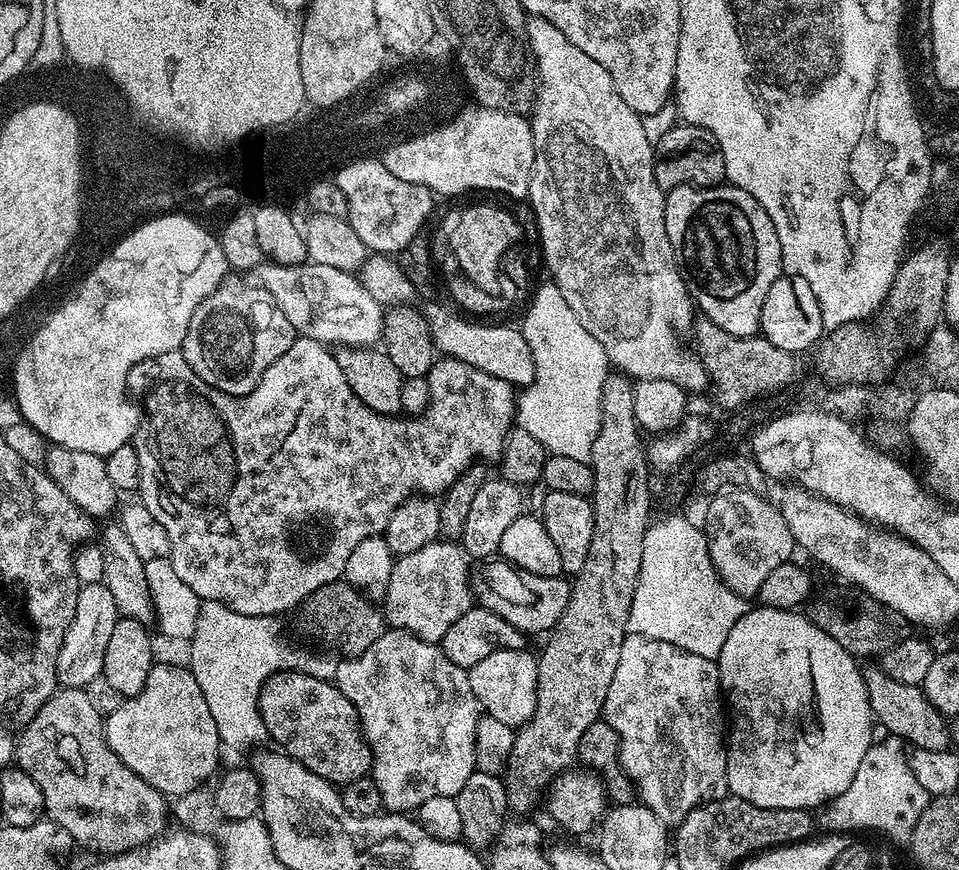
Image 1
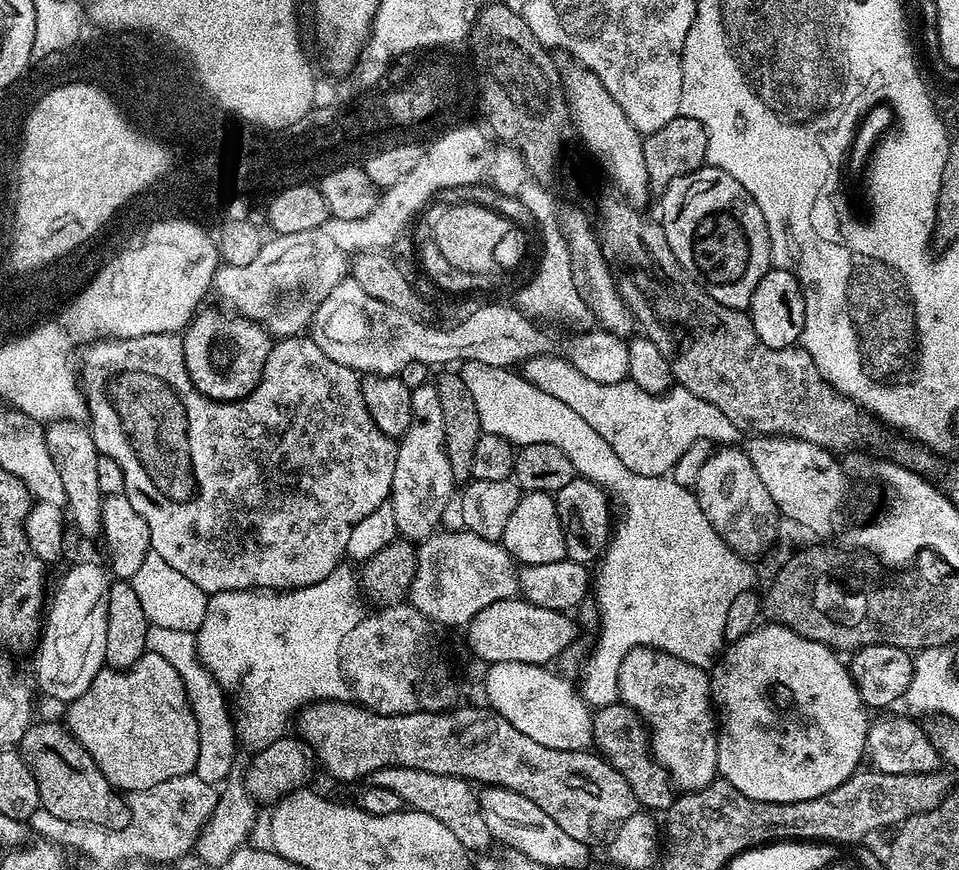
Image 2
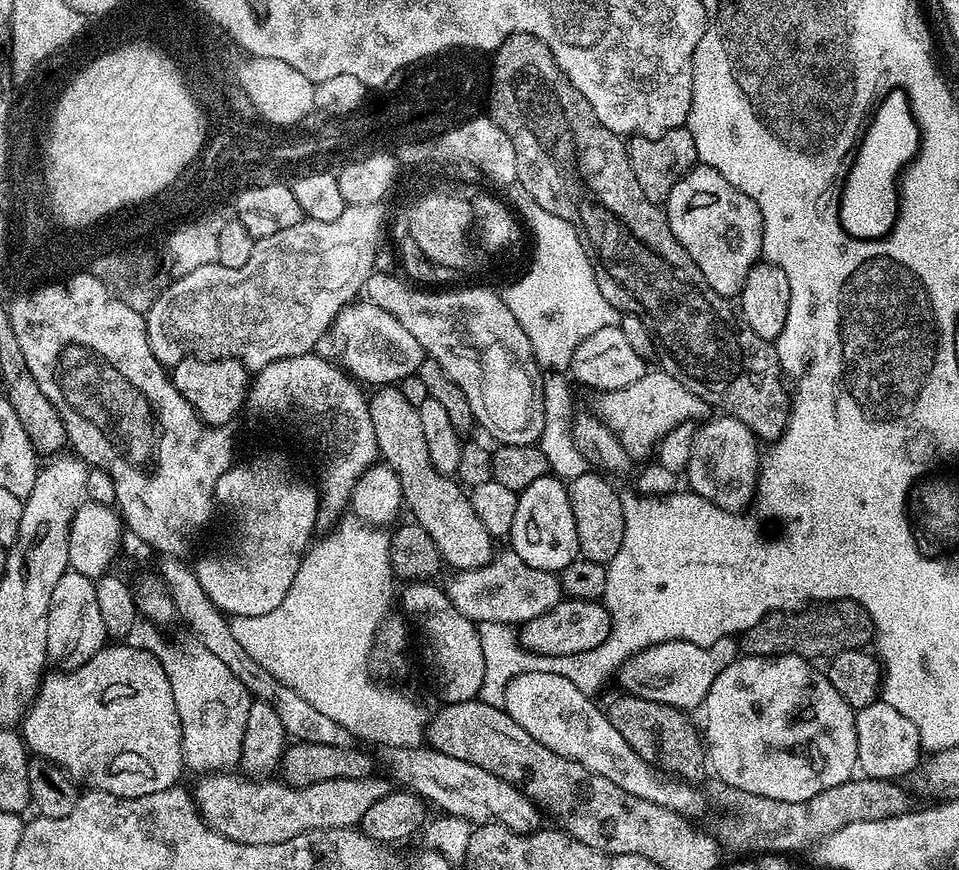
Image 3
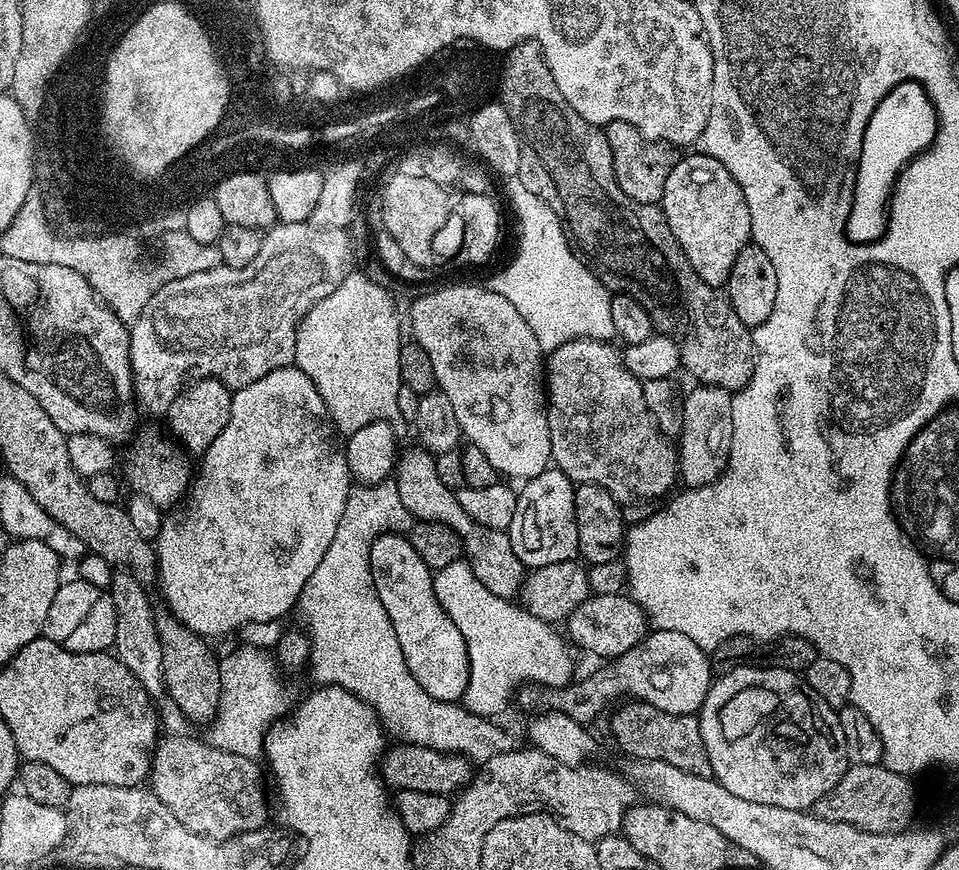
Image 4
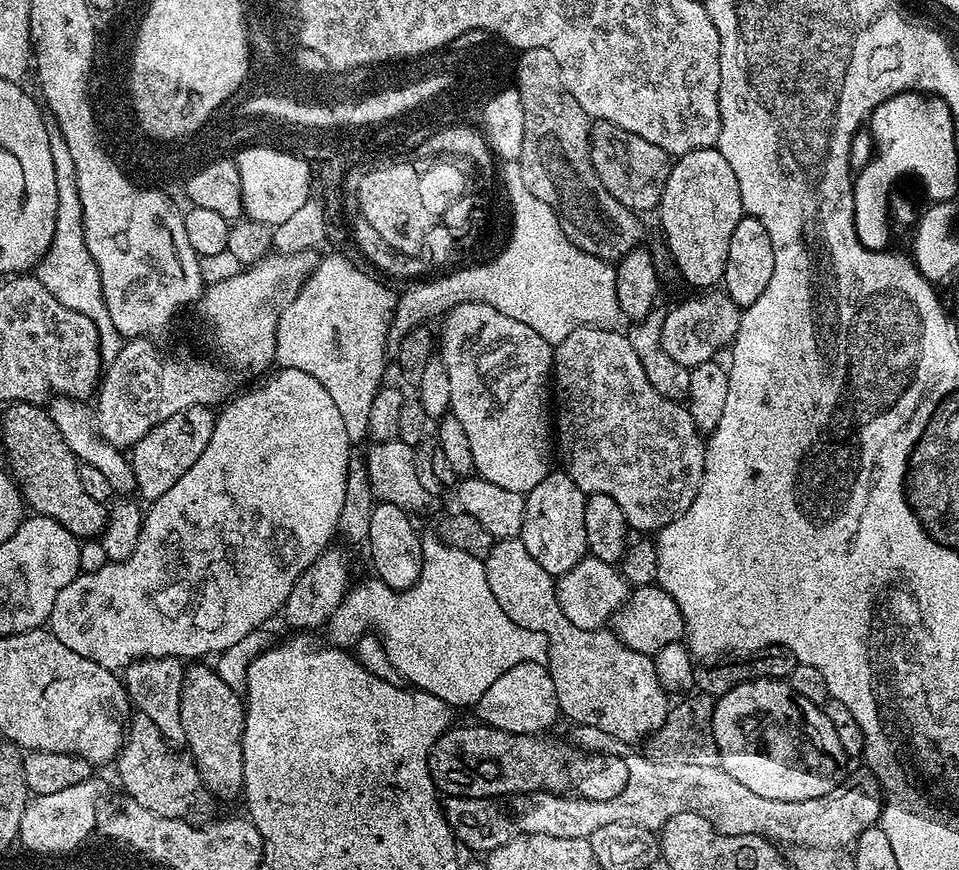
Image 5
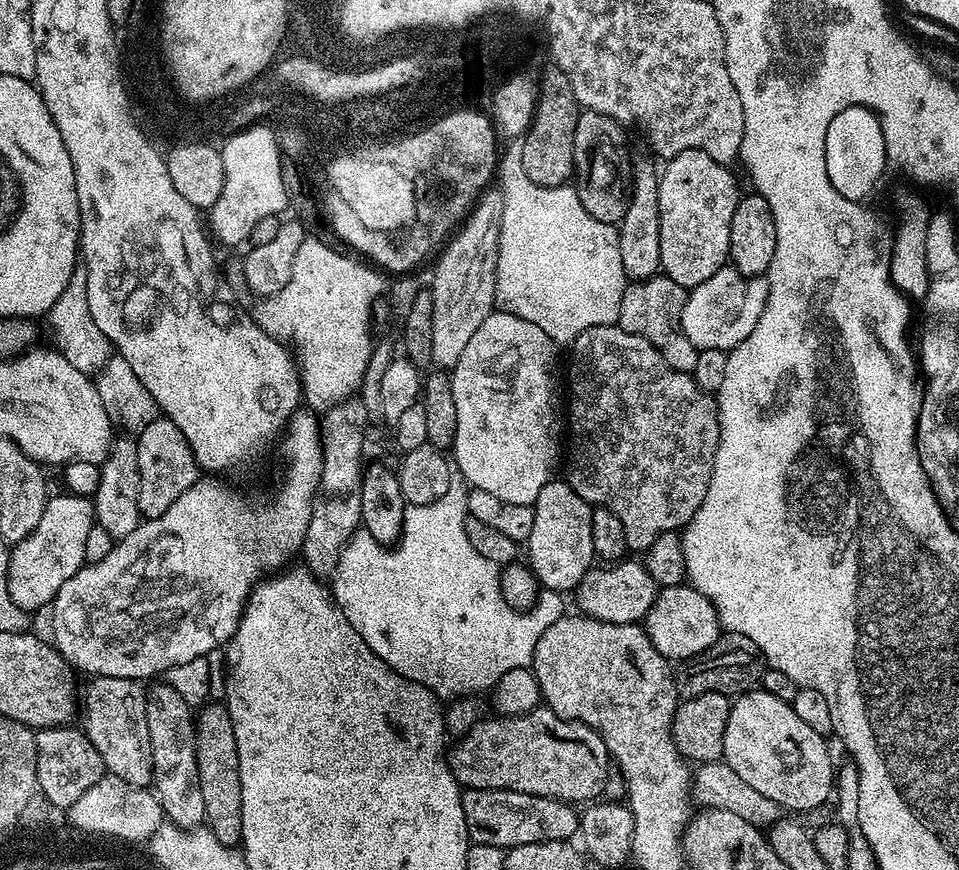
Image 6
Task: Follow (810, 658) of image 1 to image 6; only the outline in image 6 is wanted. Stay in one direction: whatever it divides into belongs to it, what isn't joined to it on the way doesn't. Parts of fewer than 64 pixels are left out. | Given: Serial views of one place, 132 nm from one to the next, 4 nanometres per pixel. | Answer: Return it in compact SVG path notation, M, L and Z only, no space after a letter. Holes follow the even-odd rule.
M753 690L751 692L744 692L742 695L735 697L731 701L730 707L728 709L728 717L726 718L726 734L724 735L724 754L722 757L723 763L729 764L731 768L734 770L734 774L738 774L738 778L742 778L742 782L747 782L750 786L754 786L754 790L758 790L758 794L766 794L766 798L770 798L774 802L778 802L778 806L782 810L787 810L788 808L790 811L789 813L792 814L798 814L794 812L812 812L815 810L815 808L820 808L823 806L824 803L831 801L834 796L834 764L832 768L832 752L830 749L828 749L828 743L829 741L823 736L822 734L818 734L818 730L814 730L810 726L806 726L806 722L802 722L802 718L798 718L798 714L794 714L794 710L792 709L791 703L789 701L783 700L782 698L778 698L774 694L770 694L769 692L763 691L763 690Z

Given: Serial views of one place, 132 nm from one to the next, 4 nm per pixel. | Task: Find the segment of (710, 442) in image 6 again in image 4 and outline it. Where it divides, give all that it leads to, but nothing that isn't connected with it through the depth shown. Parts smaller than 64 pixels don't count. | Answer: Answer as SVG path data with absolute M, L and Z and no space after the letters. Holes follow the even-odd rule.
M587 336L566 342L558 346L546 356L546 391L548 393L548 425L550 426L550 450L552 451L552 464L561 468L563 472L572 479L572 483L593 484L602 486L602 490L609 492L622 506L636 504L639 500L656 500L659 496L667 497L677 487L680 474L680 462L678 459L678 448L664 431L654 422L650 414L650 406L646 406L646 394L642 381L624 365L621 349L615 348L615 343L607 340L595 340Z

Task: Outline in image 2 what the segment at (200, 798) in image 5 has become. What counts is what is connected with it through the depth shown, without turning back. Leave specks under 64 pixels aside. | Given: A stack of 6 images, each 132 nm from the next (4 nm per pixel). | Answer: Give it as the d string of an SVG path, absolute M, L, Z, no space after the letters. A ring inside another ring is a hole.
M386 766L372 773L370 784L398 794L398 798L402 798L404 805L411 811L430 814L430 818L438 818L438 822L442 822L442 826L446 826L450 834L454 834L454 838L458 838L458 842L462 842L462 846L467 848L469 853L483 854L493 847L494 841L486 826L486 818L480 813L477 789L469 781L460 780L456 776L430 774L430 770Z

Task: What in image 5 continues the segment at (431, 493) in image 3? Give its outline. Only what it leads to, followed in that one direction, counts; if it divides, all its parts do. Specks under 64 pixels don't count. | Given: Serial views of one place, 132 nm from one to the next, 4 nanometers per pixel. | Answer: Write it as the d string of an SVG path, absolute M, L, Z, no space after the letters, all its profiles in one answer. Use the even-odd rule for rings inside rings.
M519 538L510 540L496 540L493 543L490 554L484 559L484 573L486 582L490 582L490 594L494 594L494 602L502 606L502 614L510 618L518 626L526 630L543 632L548 639L548 655L546 667L552 685L558 698L558 706L561 713L572 719L573 725L585 724L595 726L597 730L606 730L614 738L622 742L635 745L636 740L643 741L666 722L666 714L670 707L669 693L664 691L661 684L656 682L656 661L638 650L627 648L623 642L611 630L597 630L586 632L578 630L566 618L566 614L560 612L558 598L556 597L556 580L534 558L530 558L530 550L526 550ZM624 671L624 676L616 680L616 675Z

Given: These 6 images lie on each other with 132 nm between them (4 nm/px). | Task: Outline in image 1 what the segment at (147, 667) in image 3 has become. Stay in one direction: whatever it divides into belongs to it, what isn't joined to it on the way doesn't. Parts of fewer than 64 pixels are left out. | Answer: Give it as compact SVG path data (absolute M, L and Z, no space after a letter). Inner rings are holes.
M153 663L146 686L142 686L138 694L121 699L119 703L109 716L107 713L103 717L106 742L110 750L114 750L114 754L130 770L134 770L134 774L138 774L138 778L157 788L165 798L175 798L207 785L207 780L211 781L217 775L216 767L222 753L218 726L214 726L210 706L206 706L206 698L202 698L202 686L198 686L191 667Z

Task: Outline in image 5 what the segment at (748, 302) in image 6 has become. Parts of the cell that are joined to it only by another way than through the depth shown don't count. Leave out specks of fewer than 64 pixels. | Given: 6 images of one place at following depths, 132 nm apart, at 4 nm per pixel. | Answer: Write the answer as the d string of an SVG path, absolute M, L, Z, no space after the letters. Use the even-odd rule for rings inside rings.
M708 290L703 294L692 294L689 300L670 307L664 313L662 322L662 350L674 360L682 362L682 366L696 368L707 360L719 357L720 347L731 345L738 334L740 313L737 306L727 292L723 290Z

